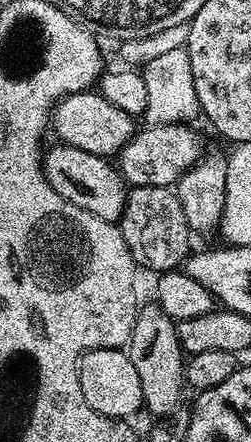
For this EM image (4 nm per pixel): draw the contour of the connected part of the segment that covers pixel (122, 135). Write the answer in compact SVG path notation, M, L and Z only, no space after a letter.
M87 90L85 92L77 92L71 96L66 96L59 100L54 106L52 113L52 132L58 135L57 139L68 146L76 146L76 150L88 150L88 154L96 154L107 158L117 157L128 141L133 138L136 131L135 117L124 114L124 110L112 106L112 102L108 102L103 98L101 92L97 90Z

